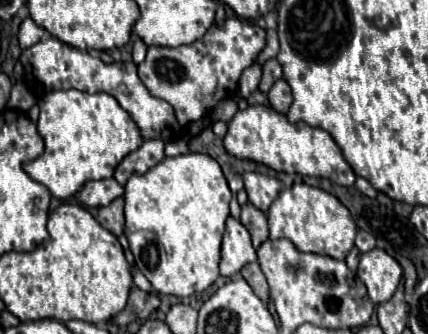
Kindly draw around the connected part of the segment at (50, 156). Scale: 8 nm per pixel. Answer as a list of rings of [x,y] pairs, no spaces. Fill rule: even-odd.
[[[58,90],[50,92],[40,102],[38,132],[44,138],[46,150],[34,162],[24,164],[24,170],[40,184],[44,184],[54,198],[66,200],[92,180],[96,168],[96,180],[110,178],[124,156],[134,152],[144,140],[134,120],[120,108],[116,98],[106,92],[80,92]]]

